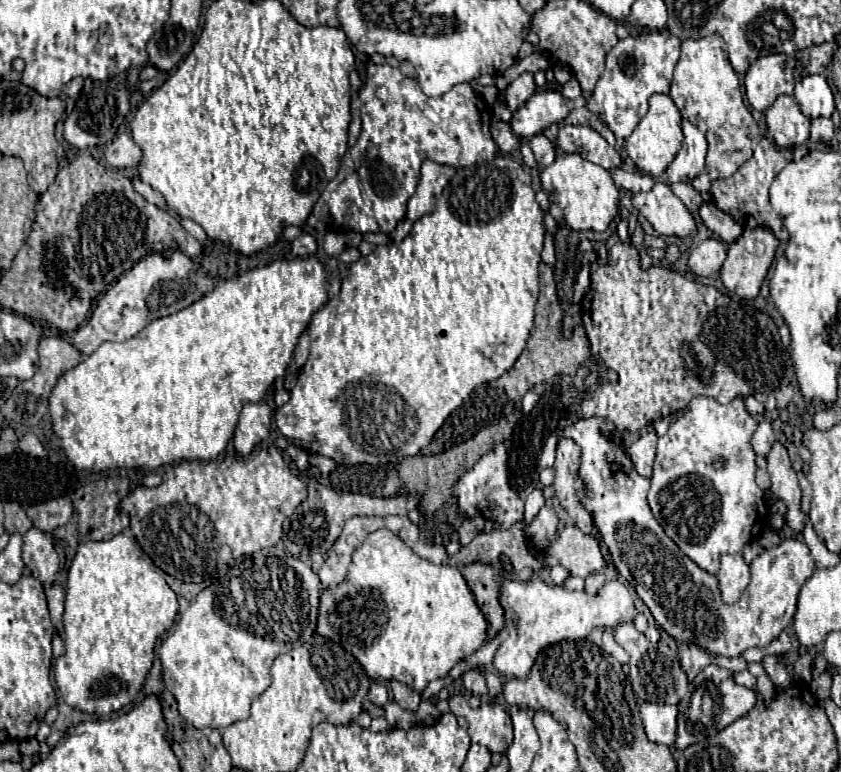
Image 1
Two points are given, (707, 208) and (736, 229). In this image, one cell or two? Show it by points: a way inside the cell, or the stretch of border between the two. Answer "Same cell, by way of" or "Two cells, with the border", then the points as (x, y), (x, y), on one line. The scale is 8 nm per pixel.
Same cell, by way of (717, 227)

